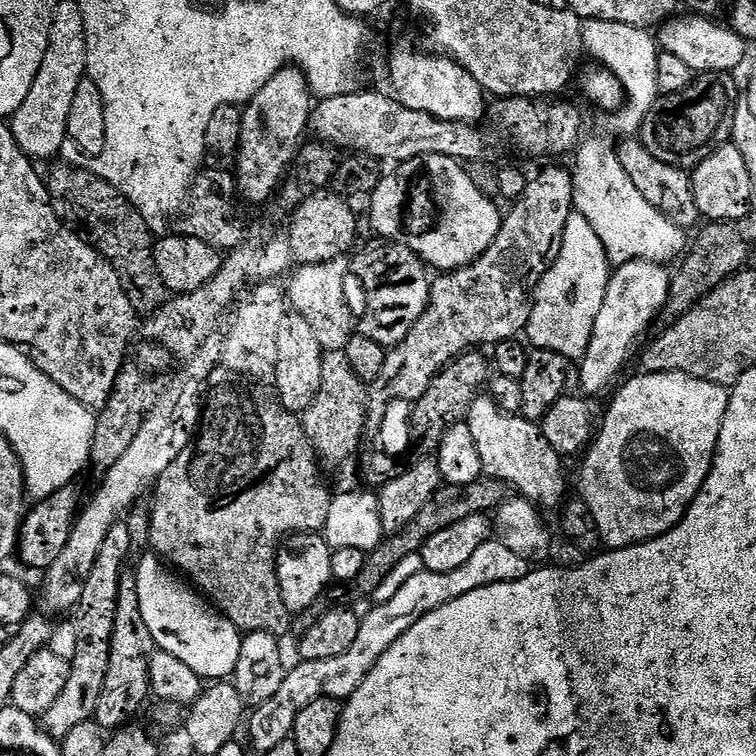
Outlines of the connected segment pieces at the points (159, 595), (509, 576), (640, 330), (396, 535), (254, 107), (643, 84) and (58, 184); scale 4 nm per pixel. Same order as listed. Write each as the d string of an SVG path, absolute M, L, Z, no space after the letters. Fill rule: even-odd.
M155 554L147 555L141 558L140 565L135 565L134 571L138 586L138 606L142 606L142 618L146 622L146 630L150 630L153 645L161 652L174 654L174 658L190 666L190 670L194 670L194 674L198 674L205 682L227 681L238 666L242 637L240 629L235 628L221 614L220 609L209 603L191 583L181 579L161 557Z
M489 538L485 541L484 544L478 546L478 550L475 550L474 554L470 556L469 559L462 566L458 567L456 570L450 570L448 573L432 573L429 571L423 570L418 574L414 574L412 578L406 580L405 585L402 586L400 590L398 590L397 594L395 594L394 598L390 598L389 601L382 602L381 604L375 605L372 608L373 612L363 613L362 619L360 621L360 629L358 630L358 638L354 638L354 646L350 646L350 650L346 650L346 654L338 654L338 658L326 658L325 660L305 660L303 662L297 663L297 668L287 673L285 675L284 681L278 687L278 692L274 694L269 701L266 701L264 705L258 705L254 708L254 711L251 713L253 716L249 715L246 720L246 728L248 726L248 740L247 743L250 745L252 743L252 748L256 751L256 754L262 754L266 750L272 750L274 746L278 746L284 740L289 739L292 735L292 724L296 720L296 715L300 713L303 708L308 706L310 702L314 702L318 698L322 698L323 696L329 696L330 698L334 698L335 700L339 700L341 702L347 701L349 696L354 694L354 690L356 687L360 685L360 683L368 677L370 674L370 670L374 667L374 665L378 662L378 658L382 658L382 654L386 654L386 650L390 650L390 646L395 642L395 640L406 631L406 629L413 624L416 620L421 620L426 614L430 614L434 610L438 610L438 606L442 606L446 602L454 602L454 598L462 598L462 594L470 594L470 590L478 590L482 586L490 586L491 584L497 584L498 582L514 582L515 580L522 579L527 572L530 571L530 564L524 561L522 558L518 558L518 555L514 554L509 548L502 546L500 542L496 539Z
M631 260L629 264L619 265L609 275L606 298L598 318L594 318L594 330L586 346L586 354L578 361L580 368L579 391L585 397L593 398L604 392L612 383L617 383L616 375L628 364L632 347L644 336L644 331L663 313L668 303L670 272L663 263L655 260ZM616 380L616 381L615 381ZM584 392L585 393L584 393Z
M481 478L469 484L444 484L433 494L430 502L426 502L426 506L422 506L422 510L418 510L418 514L414 514L414 518L410 518L410 522L406 522L406 526L385 535L380 541L380 545L365 555L361 573L354 581L357 594L365 596L365 598L371 597L372 592L382 584L384 577L404 558L413 553L419 553L423 544L432 535L438 534L446 527L454 526L456 522L461 522L462 519L469 518L470 515L491 513L505 499L506 485L501 480Z
M295 66L278 70L254 98L243 105L240 144L234 153L234 179L241 197L252 204L271 201L296 151L305 143L308 119L314 107L308 79Z
M587 20L582 25L585 53L619 78L625 93L625 105L607 113L600 124L603 130L615 138L630 138L640 131L646 114L660 95L657 88L657 60L660 53L651 31L632 27L628 23L609 20Z
M72 164L54 165L46 172L48 199L52 201L58 218L78 233L99 256L112 263L126 289L126 298L130 298L130 306L141 317L147 318L155 314L170 296L158 274L158 266L154 266L152 231L146 226L142 214L138 214L136 207L117 188L84 168L75 168Z

